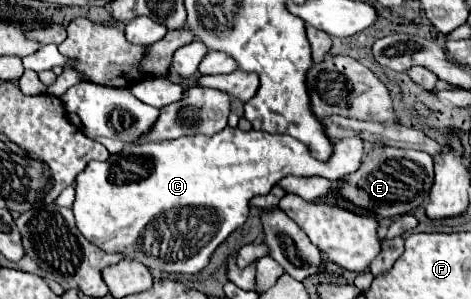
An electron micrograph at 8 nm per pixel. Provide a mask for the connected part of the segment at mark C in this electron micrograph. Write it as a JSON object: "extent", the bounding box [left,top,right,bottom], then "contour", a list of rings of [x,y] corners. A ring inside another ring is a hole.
{"extent":[73,128,363,274],"contour":[[[225,128],[215,136],[181,136],[179,140],[165,140],[159,144],[131,144],[123,152],[111,156],[105,162],[93,160],[83,174],[77,176],[77,198],[73,204],[77,228],[81,234],[103,248],[105,252],[125,252],[127,258],[139,260],[159,272],[195,274],[203,270],[215,252],[215,248],[249,216],[249,202],[253,196],[271,192],[271,188],[285,176],[323,176],[337,180],[345,174],[353,174],[361,166],[363,140],[361,136],[331,140],[333,154],[327,162],[311,156],[303,142],[291,136],[269,134],[261,130],[243,132],[239,128]]]}

